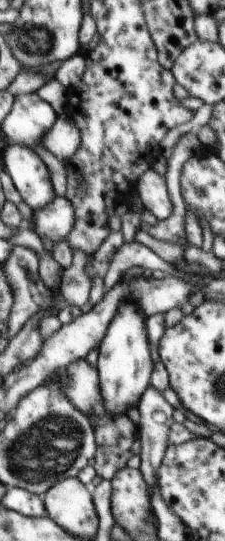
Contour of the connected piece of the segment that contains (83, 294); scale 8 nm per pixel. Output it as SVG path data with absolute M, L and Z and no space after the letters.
M72 249L71 263L61 269L59 293L64 297L67 305L81 307L87 303L91 280L87 277L84 265L87 256L81 250Z

